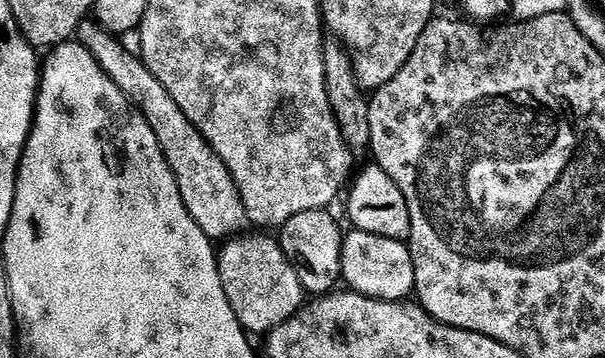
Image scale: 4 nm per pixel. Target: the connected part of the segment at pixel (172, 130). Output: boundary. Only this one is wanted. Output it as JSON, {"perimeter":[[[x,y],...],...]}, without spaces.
{"perimeter":[[[91,18],[81,22],[77,43],[85,46],[89,54],[93,54],[97,66],[101,66],[101,70],[109,74],[109,78],[113,78],[115,85],[130,98],[131,103],[153,128],[153,134],[157,136],[157,142],[165,154],[165,162],[169,162],[177,178],[185,210],[193,214],[193,222],[197,222],[197,226],[201,226],[201,230],[205,230],[205,234],[213,242],[226,242],[246,233],[249,228],[247,211],[225,162],[221,162],[221,158],[199,133],[197,126],[193,126],[193,122],[185,118],[181,106],[173,102],[173,94],[169,94],[169,90],[165,90],[165,86],[161,86],[161,82],[153,78],[142,58],[132,49],[131,53],[120,37],[114,36]]]}

